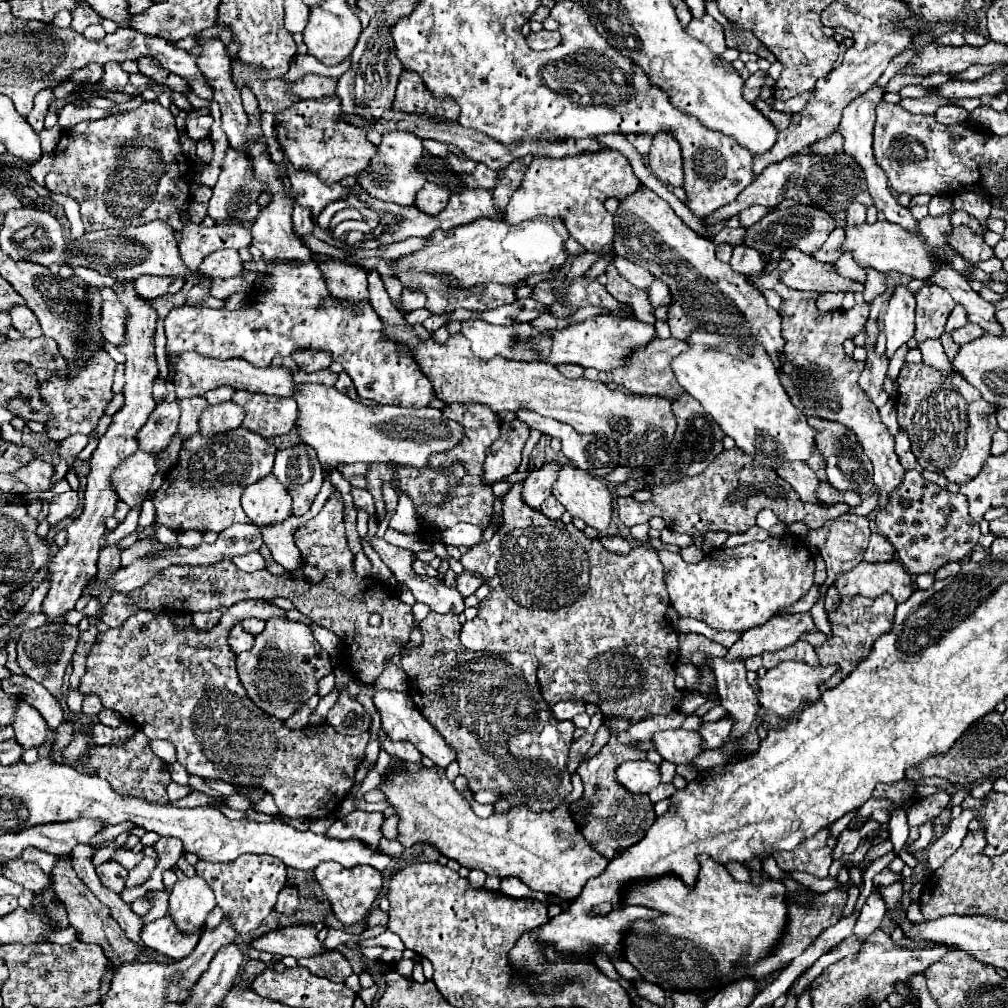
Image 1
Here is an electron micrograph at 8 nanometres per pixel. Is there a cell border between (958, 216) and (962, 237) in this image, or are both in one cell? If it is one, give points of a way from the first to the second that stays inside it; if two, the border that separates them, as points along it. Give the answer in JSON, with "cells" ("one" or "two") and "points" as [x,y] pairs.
{"cells":"two","points":[[953,227],[959,228],[962,226],[967,226],[970,227],[972,230],[975,230],[977,233],[983,234]]}

